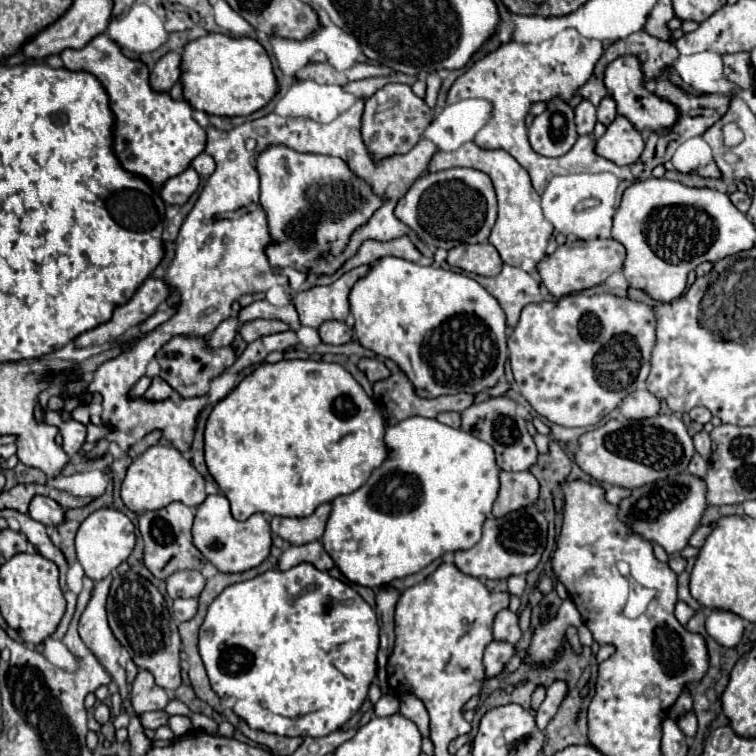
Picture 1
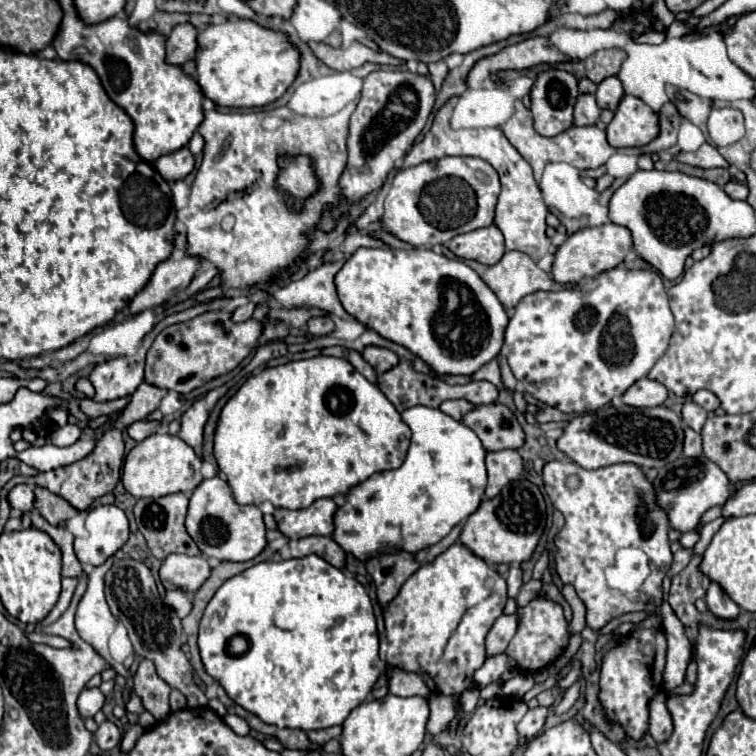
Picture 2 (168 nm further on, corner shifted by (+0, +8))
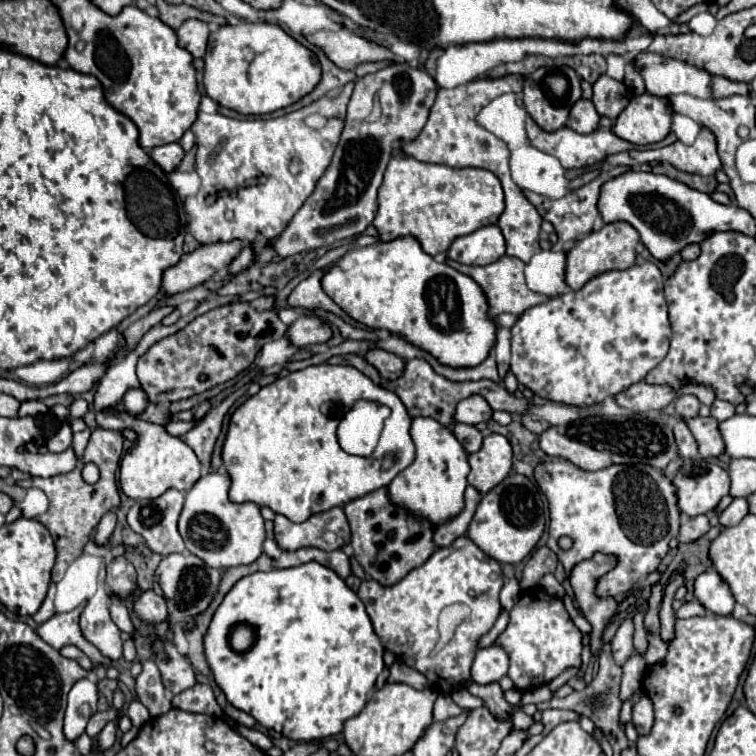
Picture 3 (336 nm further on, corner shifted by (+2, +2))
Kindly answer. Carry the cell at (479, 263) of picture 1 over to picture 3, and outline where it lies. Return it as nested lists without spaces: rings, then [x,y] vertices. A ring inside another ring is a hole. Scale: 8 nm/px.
[[[484,226],[464,238],[458,238],[448,250],[448,256],[452,260],[472,266],[492,264],[504,254],[506,254],[506,242],[498,226]]]

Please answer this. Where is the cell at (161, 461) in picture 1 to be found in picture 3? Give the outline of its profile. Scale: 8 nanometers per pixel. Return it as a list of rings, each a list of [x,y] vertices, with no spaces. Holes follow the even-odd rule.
[[[118,412],[120,422],[118,426],[130,428],[134,430],[136,442],[134,446],[124,454],[122,462],[120,462],[120,488],[128,498],[158,498],[160,494],[164,494],[168,488],[176,488],[176,490],[190,490],[196,480],[200,478],[200,460],[196,458],[194,450],[178,436],[170,436],[166,432],[164,426],[160,424],[152,424],[140,418],[134,418],[126,412]]]

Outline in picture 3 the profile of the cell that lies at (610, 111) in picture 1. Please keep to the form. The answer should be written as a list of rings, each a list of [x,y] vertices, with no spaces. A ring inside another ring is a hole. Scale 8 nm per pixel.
[[[602,74],[594,82],[592,102],[600,116],[616,120],[620,116],[620,112],[628,106],[630,98],[632,98],[632,90],[624,82],[618,82],[606,74]]]

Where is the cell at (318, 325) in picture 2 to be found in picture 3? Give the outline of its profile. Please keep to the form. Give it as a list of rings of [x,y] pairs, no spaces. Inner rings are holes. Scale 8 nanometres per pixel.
[[[302,316],[288,328],[288,340],[296,348],[304,348],[310,344],[322,344],[332,338],[332,330],[316,316]]]

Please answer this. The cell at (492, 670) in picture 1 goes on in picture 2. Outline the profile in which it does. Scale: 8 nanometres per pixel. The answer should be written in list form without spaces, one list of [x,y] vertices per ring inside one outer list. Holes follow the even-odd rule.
[[[504,652],[486,658],[484,666],[480,670],[476,670],[476,674],[474,674],[474,680],[476,680],[478,688],[484,688],[492,682],[498,682],[506,668],[508,668],[508,656]]]

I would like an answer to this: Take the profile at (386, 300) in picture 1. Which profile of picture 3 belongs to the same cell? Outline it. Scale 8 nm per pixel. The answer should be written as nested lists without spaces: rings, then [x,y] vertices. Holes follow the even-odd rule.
[[[400,236],[390,242],[378,242],[374,246],[354,248],[338,258],[322,276],[324,292],[356,322],[368,328],[386,328],[404,336],[410,344],[430,352],[446,366],[470,368],[484,362],[488,350],[496,342],[496,326],[488,316],[488,306],[484,306],[484,294],[472,278],[464,278],[458,270],[448,264],[436,262],[426,254],[414,236]]]

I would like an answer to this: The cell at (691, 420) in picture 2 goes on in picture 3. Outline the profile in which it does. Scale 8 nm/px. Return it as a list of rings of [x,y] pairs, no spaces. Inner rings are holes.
[[[682,394],[676,398],[676,414],[680,418],[694,418],[698,414],[698,408],[700,408],[700,402],[694,394]]]

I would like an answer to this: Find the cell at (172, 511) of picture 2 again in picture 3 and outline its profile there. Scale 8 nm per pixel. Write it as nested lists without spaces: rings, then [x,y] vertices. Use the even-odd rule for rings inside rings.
[[[166,490],[154,500],[136,500],[128,510],[128,526],[144,536],[152,552],[162,556],[172,552],[184,552],[184,540],[176,528],[180,510],[184,504],[184,492]]]

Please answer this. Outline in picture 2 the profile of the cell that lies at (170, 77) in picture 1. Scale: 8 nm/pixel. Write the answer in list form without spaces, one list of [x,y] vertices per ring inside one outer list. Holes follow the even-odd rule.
[[[190,24],[176,26],[166,40],[166,62],[182,66],[184,62],[192,60],[196,52],[196,34],[198,30]]]

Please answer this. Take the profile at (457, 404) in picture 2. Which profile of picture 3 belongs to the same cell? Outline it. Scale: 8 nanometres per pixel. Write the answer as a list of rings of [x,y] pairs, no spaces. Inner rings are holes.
[[[472,394],[458,404],[454,418],[456,418],[456,422],[474,426],[480,422],[488,422],[492,418],[492,408],[480,394]]]

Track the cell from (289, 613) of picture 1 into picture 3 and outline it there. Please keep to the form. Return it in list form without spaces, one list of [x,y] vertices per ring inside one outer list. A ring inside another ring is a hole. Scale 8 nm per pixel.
[[[318,562],[286,570],[254,572],[238,580],[218,606],[204,638],[204,648],[216,684],[228,702],[254,716],[264,728],[272,728],[296,742],[326,740],[340,734],[344,722],[358,716],[364,708],[368,690],[374,688],[385,666],[384,647],[372,628],[364,604],[334,570]],[[238,624],[252,626],[256,634],[254,644],[246,652],[236,652],[230,646],[230,634]]]

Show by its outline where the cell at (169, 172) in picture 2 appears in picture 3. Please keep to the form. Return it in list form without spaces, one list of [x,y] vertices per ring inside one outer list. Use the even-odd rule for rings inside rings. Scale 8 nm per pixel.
[[[170,142],[170,144],[162,144],[162,146],[156,146],[150,150],[150,158],[162,166],[164,172],[172,172],[180,160],[184,156],[184,150],[178,142]]]

